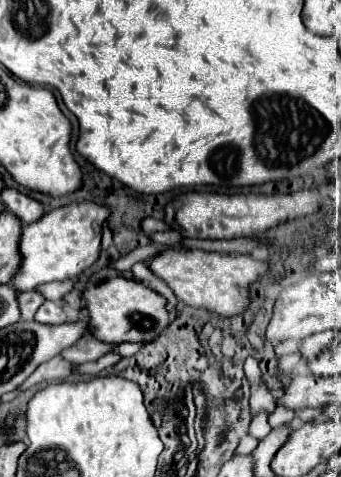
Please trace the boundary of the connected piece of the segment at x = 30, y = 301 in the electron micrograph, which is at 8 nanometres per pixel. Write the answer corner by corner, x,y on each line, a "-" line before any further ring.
27,291
27,293
21,293
19,295
19,311
21,311
21,319
23,321
31,321
35,311
39,309
39,303
43,303
43,297
35,291

